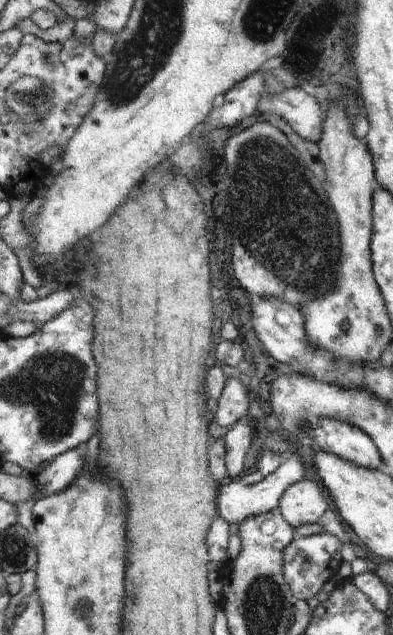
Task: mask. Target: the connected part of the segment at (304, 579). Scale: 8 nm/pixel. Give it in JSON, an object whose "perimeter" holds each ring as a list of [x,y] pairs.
{"perimeter":[[[327,532],[314,534],[299,539],[294,539],[285,549],[282,555],[282,566],[285,581],[289,584],[295,600],[308,601],[315,595],[322,595],[321,587],[326,581],[335,580],[341,564],[341,547],[343,544]]]}

